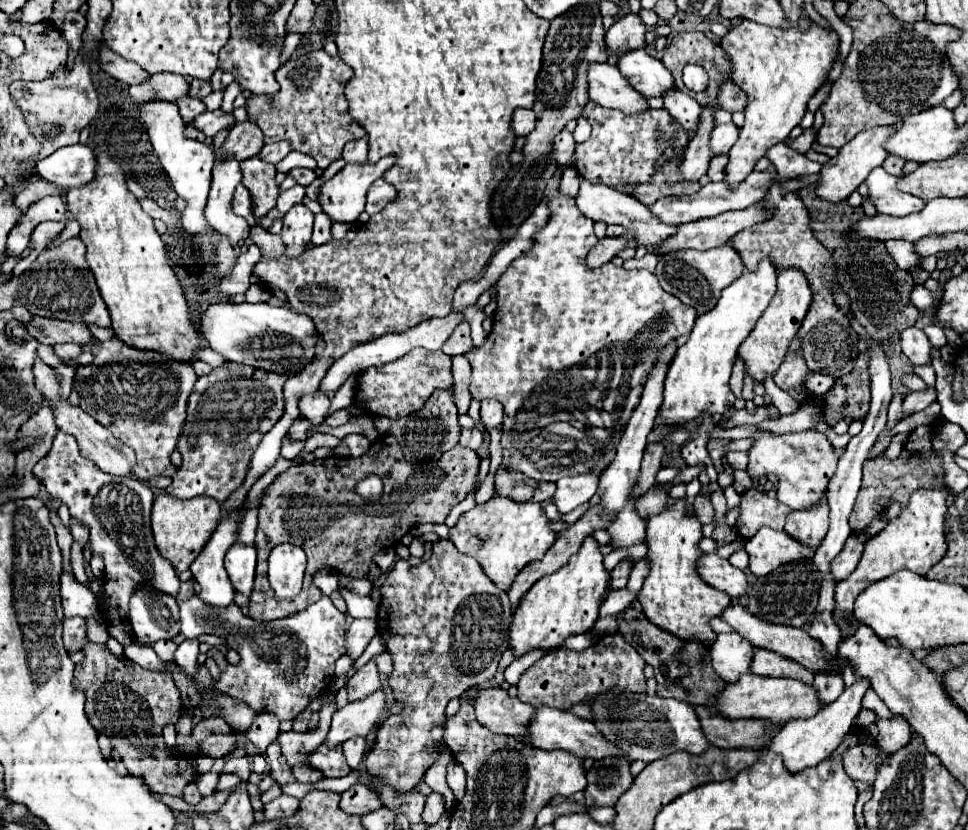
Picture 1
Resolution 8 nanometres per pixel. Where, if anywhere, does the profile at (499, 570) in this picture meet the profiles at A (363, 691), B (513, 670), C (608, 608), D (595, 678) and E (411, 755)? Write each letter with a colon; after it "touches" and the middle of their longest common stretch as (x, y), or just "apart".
A: apart
B: apart
C: apart
D: apart
E: touches (478, 563)

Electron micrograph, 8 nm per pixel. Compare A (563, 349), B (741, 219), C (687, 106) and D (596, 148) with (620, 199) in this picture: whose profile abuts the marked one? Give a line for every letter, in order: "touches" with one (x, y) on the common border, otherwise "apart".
A: touches (582, 212)
B: touches (665, 238)
C: apart
D: touches (606, 184)

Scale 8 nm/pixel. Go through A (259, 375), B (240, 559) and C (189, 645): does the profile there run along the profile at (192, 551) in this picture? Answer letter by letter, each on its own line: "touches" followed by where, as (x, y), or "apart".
A: touches (193, 496)
B: apart
C: apart

